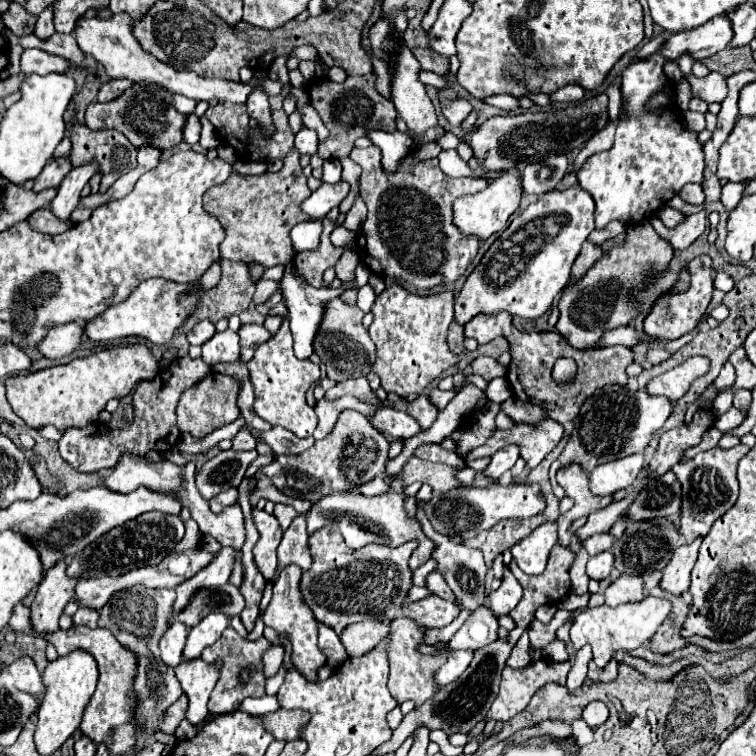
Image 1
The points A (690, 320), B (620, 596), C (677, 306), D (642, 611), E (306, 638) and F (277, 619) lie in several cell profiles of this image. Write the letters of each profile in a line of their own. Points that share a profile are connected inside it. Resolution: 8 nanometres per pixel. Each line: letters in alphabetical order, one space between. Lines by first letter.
A C
B
D
E F

